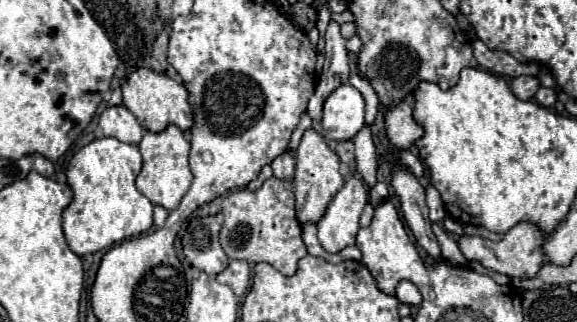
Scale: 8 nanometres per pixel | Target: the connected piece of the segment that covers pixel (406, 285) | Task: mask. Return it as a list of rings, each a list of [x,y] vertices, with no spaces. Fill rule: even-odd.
[[[401,281],[397,285],[397,293],[395,295],[397,295],[397,299],[401,303],[407,303],[407,305],[419,305],[421,303],[421,293],[419,293],[417,285],[413,285],[409,281]]]

